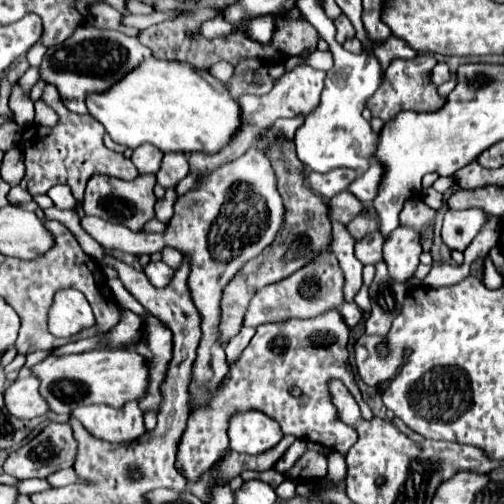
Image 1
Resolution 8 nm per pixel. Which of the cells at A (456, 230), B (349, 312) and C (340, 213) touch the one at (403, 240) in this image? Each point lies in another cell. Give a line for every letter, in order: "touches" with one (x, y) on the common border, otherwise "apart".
A: apart
B: apart
C: apart

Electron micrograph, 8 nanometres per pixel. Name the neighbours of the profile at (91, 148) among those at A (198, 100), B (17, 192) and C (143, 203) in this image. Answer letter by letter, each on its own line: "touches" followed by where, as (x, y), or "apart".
A: touches (99, 122)
B: touches (26, 189)
C: touches (107, 175)

